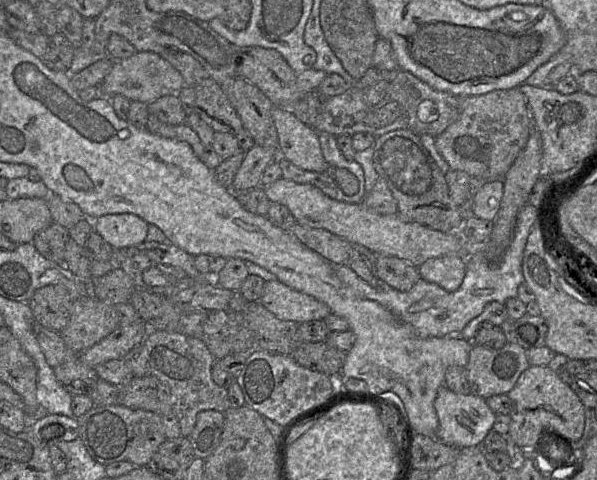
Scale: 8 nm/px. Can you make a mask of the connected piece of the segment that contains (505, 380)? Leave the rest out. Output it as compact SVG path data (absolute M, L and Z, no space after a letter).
M507 342L500 349L474 344L465 367L471 394L484 399L508 394L529 366L526 350L517 343Z

